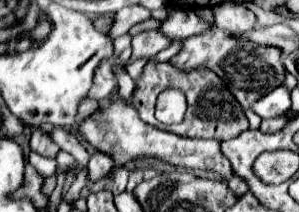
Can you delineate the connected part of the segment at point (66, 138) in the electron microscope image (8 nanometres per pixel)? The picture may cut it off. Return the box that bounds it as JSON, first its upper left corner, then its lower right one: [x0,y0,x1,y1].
[49,127,89,167]

